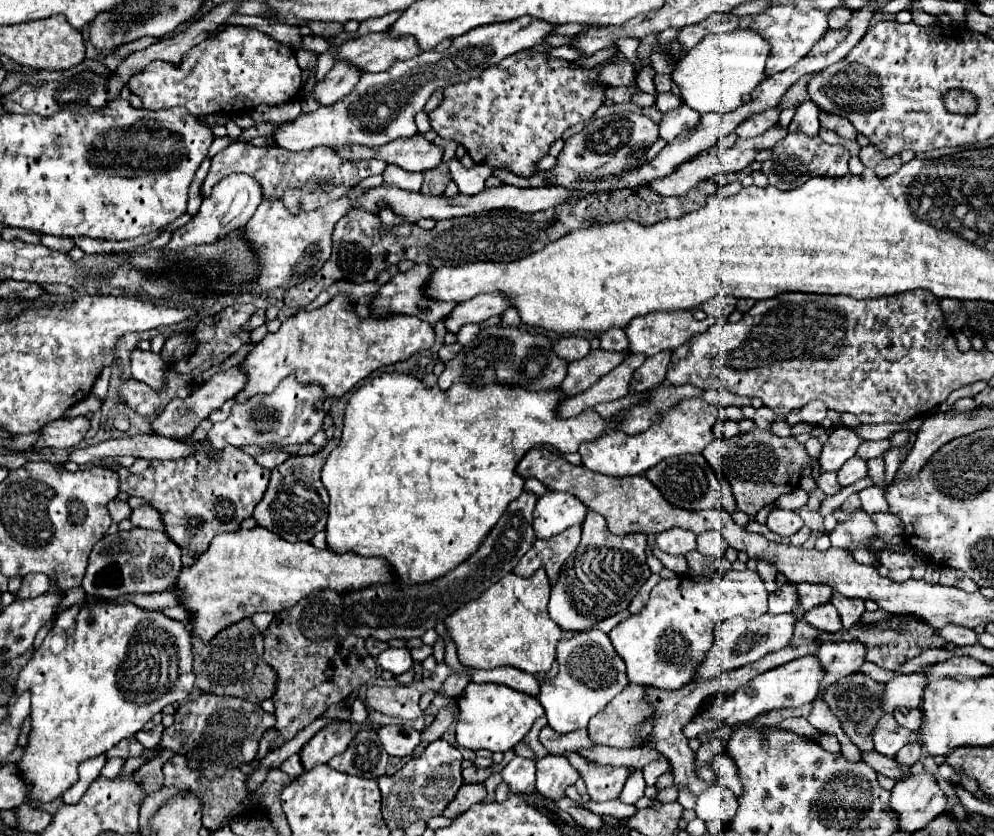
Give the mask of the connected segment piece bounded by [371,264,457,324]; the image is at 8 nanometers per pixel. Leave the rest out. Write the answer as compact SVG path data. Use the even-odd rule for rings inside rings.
M417 264L409 272L399 272L393 276L387 284L383 284L377 292L377 298L373 300L373 314L377 316L389 316L389 314L409 314L417 316L429 324L435 324L437 320L443 320L457 302L433 302L433 298L425 298L425 282L429 282L429 274L433 272L431 266L427 264Z

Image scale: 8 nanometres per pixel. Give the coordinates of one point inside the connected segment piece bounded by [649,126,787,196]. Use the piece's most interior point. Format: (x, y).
(712, 162)

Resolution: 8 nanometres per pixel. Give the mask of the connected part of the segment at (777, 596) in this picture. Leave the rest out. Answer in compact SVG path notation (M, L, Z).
M787 582L783 588L775 590L769 594L769 612L771 614L781 614L781 612L791 612L797 606L797 584Z

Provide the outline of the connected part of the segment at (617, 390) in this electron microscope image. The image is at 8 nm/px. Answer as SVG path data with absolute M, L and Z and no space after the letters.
M629 352L625 362L621 362L615 370L611 370L611 374L605 374L597 384L593 384L589 390L565 400L559 408L561 418L569 418L569 416L577 416L579 412L583 412L589 406L595 406L599 402L611 402L617 398L623 398L629 394L629 384L633 378L633 372L643 364L647 356L645 354L633 354Z

